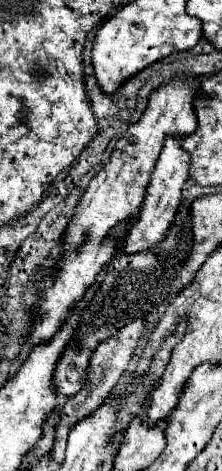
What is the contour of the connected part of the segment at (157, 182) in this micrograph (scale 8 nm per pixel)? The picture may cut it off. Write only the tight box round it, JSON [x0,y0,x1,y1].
[124,136,190,254]

